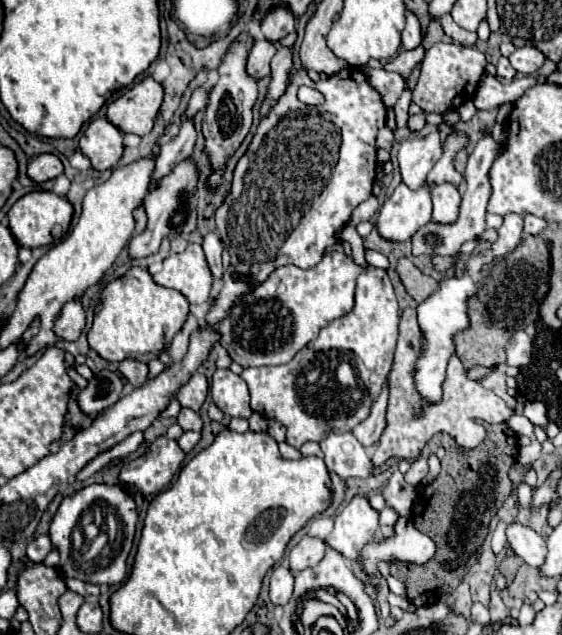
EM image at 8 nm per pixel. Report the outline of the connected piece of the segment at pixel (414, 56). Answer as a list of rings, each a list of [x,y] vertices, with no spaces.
[[[417,46],[415,50],[409,50],[409,52],[401,50],[389,64],[385,64],[385,68],[393,70],[393,72],[399,72],[407,80],[411,70],[415,68],[415,64],[419,64],[423,60],[423,54],[425,54],[423,46]]]

